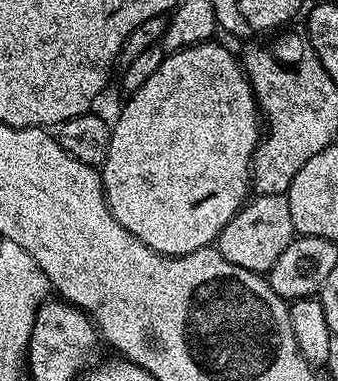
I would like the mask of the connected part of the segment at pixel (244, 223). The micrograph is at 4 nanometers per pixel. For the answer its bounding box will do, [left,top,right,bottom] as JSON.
[216,194,295,273]

